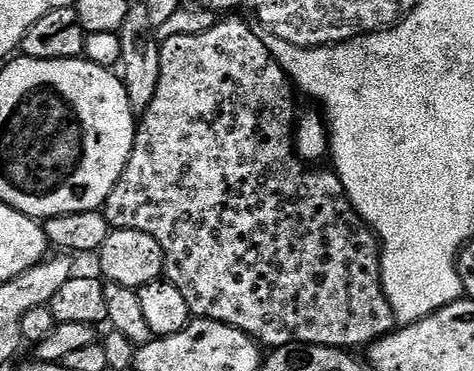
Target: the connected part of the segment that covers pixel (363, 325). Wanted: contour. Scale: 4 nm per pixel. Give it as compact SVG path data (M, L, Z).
M239 16L220 17L213 28L200 34L178 34L162 39L159 47L161 78L157 84L157 94L138 119L133 152L129 156L125 172L121 172L121 180L117 180L113 192L101 208L102 212L112 228L149 232L149 236L153 236L153 240L161 244L165 277L168 282L177 284L195 318L217 320L221 324L243 330L263 348L296 344L336 348L370 347L372 342L391 333L397 326L395 313L383 291L379 239L353 208L347 198L347 189L341 184L334 169L319 170L323 168L304 162L295 153L296 87L281 68L281 64L277 64L269 48L265 48L260 31L254 25L251 27L245 19L235 17Z

